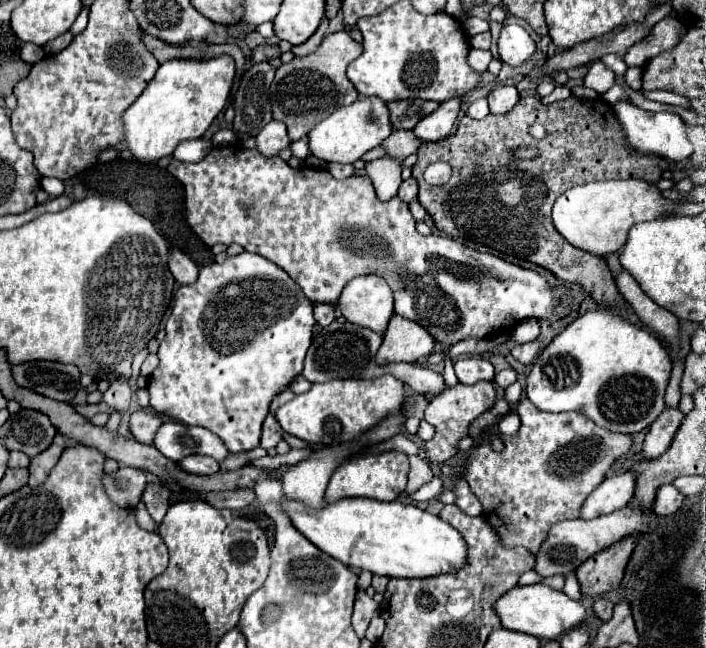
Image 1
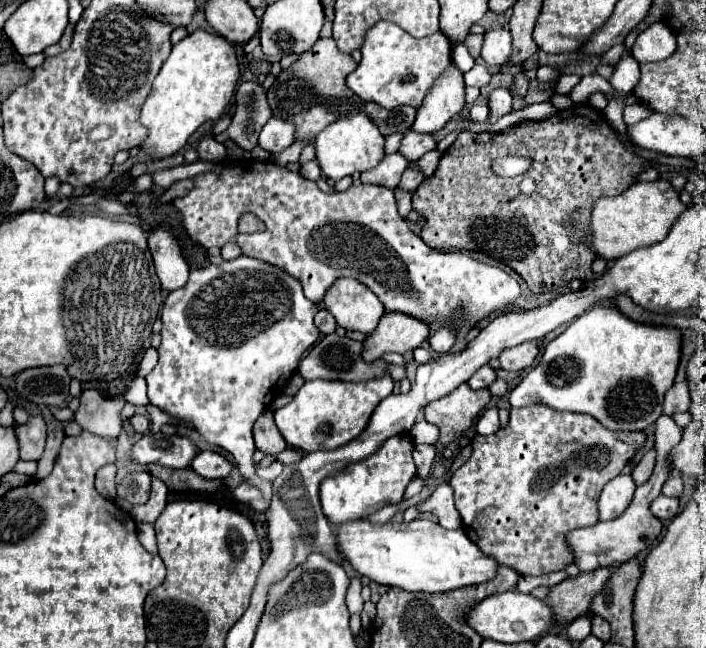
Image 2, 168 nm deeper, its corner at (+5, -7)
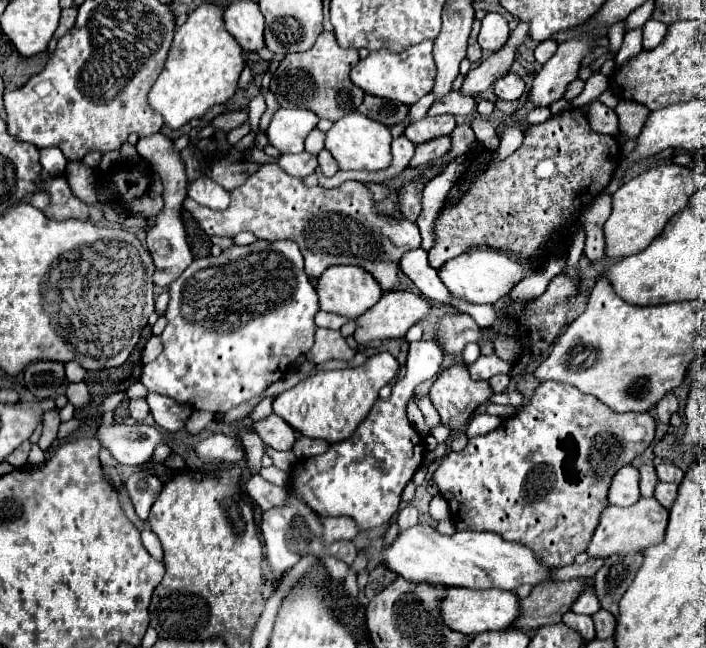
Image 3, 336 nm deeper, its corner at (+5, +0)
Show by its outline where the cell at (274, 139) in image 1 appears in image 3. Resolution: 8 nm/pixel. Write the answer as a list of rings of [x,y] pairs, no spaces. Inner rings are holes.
[[[279,108],[267,128],[269,142],[281,150],[281,154],[303,152],[307,134],[317,126],[319,118],[305,108]]]

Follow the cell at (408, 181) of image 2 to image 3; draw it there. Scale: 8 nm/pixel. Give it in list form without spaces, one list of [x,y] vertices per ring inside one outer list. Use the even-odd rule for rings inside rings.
[[[441,136],[441,138],[435,138],[435,140],[423,142],[423,144],[417,146],[415,156],[413,156],[413,160],[409,164],[411,166],[429,164],[429,162],[441,158],[445,152],[449,152],[449,148],[451,148],[451,136]]]

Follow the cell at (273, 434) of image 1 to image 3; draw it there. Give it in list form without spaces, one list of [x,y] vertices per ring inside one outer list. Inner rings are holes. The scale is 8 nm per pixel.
[[[271,414],[269,418],[255,422],[253,428],[263,438],[263,442],[275,450],[291,450],[297,440],[295,430],[277,414]]]

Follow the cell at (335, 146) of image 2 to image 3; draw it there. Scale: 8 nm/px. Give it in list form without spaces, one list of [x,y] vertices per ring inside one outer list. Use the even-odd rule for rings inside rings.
[[[351,112],[337,120],[333,128],[327,132],[325,138],[325,148],[333,154],[341,170],[367,170],[367,172],[377,172],[385,170],[391,164],[391,132],[385,124],[373,122],[371,118]]]

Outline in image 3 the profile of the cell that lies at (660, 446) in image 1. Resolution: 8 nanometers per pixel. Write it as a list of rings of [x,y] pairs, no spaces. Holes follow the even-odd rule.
[[[641,466],[639,472],[641,472],[641,496],[649,498],[649,496],[653,496],[655,486],[659,482],[657,474],[655,474],[655,468],[653,466]]]

